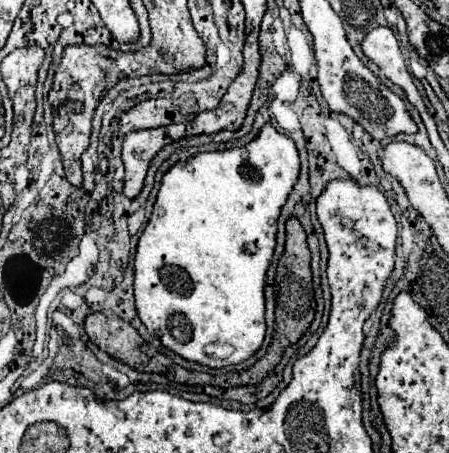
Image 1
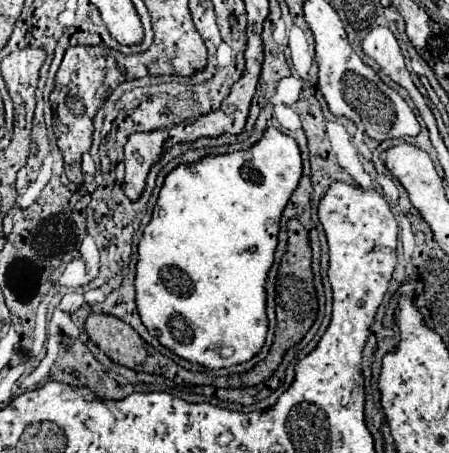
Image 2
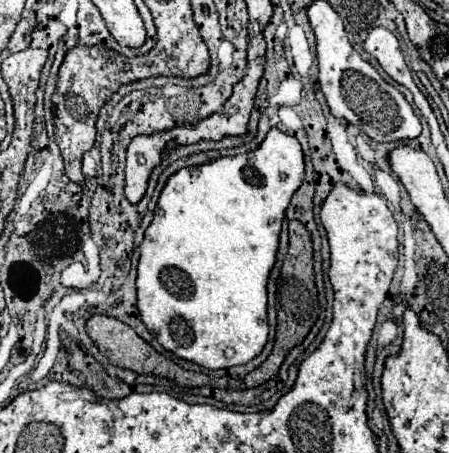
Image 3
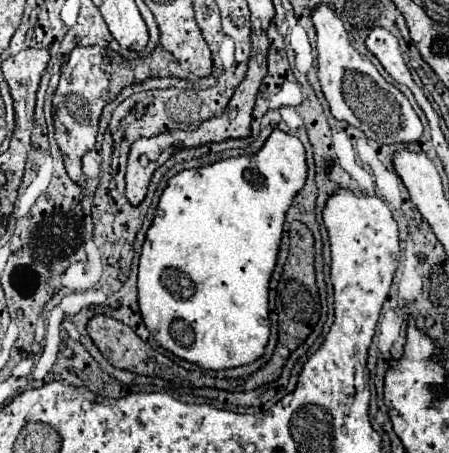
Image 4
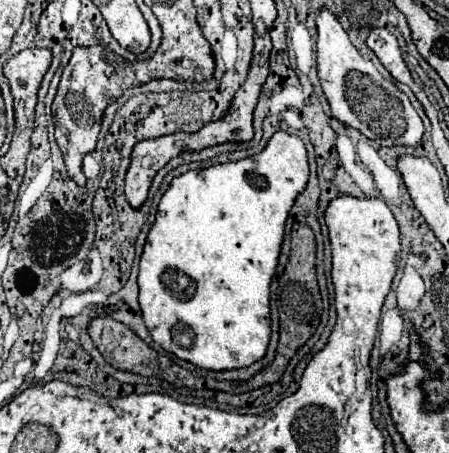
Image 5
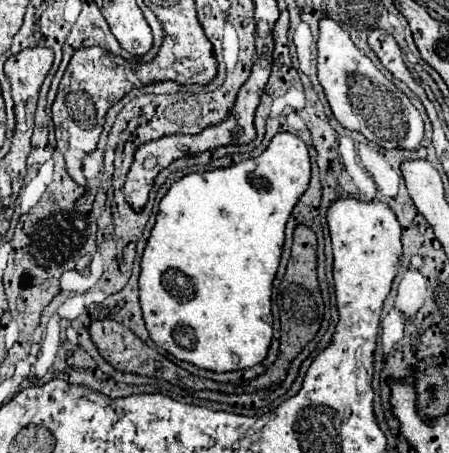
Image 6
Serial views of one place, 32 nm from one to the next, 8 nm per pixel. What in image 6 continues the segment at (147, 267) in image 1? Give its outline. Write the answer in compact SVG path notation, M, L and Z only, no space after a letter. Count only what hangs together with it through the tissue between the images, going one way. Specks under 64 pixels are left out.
M278 132L256 158L202 174L190 172L172 184L160 200L156 224L140 262L140 306L156 346L178 360L212 372L244 370L266 358L272 340L270 294L282 256L284 226L308 182L310 156L306 144L294 134Z

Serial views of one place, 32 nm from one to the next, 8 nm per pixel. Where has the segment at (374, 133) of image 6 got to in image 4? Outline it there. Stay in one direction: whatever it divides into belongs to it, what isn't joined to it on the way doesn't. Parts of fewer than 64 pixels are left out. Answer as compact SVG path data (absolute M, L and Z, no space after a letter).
M320 2L312 8L312 24L318 36L318 78L332 116L362 130L368 138L380 144L416 142L422 136L422 122L408 98L396 86L388 84L368 58L362 58L350 46L342 20L328 4Z

